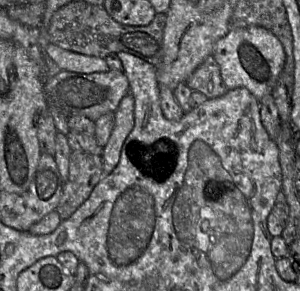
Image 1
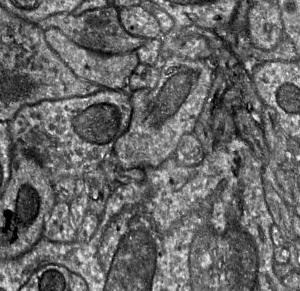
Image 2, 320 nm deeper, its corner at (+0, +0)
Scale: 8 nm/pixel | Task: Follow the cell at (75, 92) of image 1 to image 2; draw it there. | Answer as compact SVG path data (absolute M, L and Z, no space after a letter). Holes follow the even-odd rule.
M107 88L88 96L44 100L37 104L25 105L18 110L9 122L12 149L14 147L34 156L52 183L65 176L74 179L82 178L84 174L100 166L109 153L114 152L114 144L128 129L131 115L130 92Z

